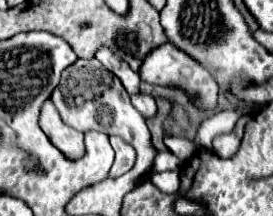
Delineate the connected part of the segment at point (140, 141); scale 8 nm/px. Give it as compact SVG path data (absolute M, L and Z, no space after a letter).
M96 58L92 60L76 60L72 66L68 66L62 74L62 82L60 86L54 90L52 94L54 104L58 106L62 120L82 132L88 130L100 130L106 134L116 134L122 136L124 140L132 142L132 146L136 146L136 166L130 170L130 182L138 182L144 176L144 170L148 170L148 166L152 166L152 158L156 156L156 150L152 148L150 142L150 130L144 122L144 116L130 104L130 96L124 90L122 82L110 74L108 70L104 70L104 66L100 66L100 62L96 62Z

